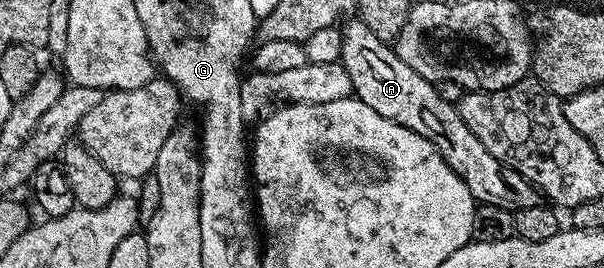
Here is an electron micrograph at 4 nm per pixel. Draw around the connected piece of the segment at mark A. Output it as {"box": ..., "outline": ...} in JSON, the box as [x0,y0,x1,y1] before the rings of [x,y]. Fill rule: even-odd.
{"box":[340,18,544,213],"outline":[[[350,18],[341,25],[342,55],[340,63],[348,70],[348,78],[352,78],[354,96],[364,106],[372,106],[380,118],[388,118],[400,126],[408,126],[408,130],[416,130],[436,150],[440,150],[440,158],[456,170],[456,174],[468,186],[475,201],[479,205],[503,208],[512,213],[519,212],[524,206],[536,206],[543,203],[544,197],[534,185],[529,184],[516,170],[502,164],[488,150],[484,150],[484,142],[464,126],[464,118],[460,118],[457,107],[453,103],[440,98],[430,81],[420,78],[408,62],[398,56],[397,51],[389,43],[381,41],[376,34],[359,18]]]}

